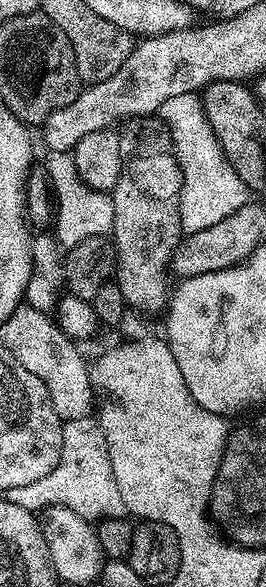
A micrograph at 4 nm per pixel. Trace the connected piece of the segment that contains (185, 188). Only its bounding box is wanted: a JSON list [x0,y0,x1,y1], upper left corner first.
[157,93,249,233]

